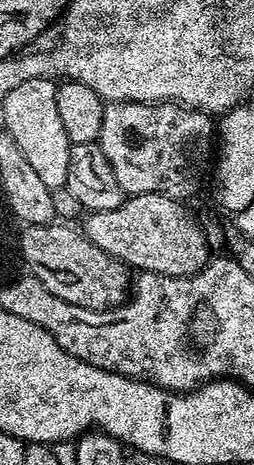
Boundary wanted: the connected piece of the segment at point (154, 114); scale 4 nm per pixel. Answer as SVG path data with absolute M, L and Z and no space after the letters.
M105 102L98 142L125 196L158 193L188 201L191 195L199 193L204 170L210 167L214 119L207 111L194 111L179 103Z

